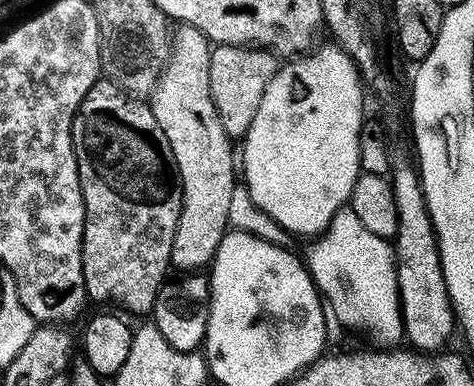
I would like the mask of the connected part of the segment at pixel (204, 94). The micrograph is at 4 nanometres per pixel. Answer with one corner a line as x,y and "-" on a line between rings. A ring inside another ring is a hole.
180,24
172,34
172,53
168,56
168,63
161,72
156,89
150,93
150,107
154,118
158,122
158,126
162,126
162,134
166,134
166,142
170,142
170,150
172,157
176,163
176,174
180,181
180,213
178,214
178,222
176,223
176,233
174,234
174,246
172,247
172,263
171,267
180,274
196,274
201,270
207,269
211,265
212,260
216,256
218,246
222,242
222,238
230,230
228,219
232,216
232,195
236,192
236,180
238,184
238,160
232,157
233,137
226,134
226,130
222,126
222,120
218,118
218,112
214,106
214,100
210,98
210,58
212,57
212,48
208,37
204,36
198,29
189,24

